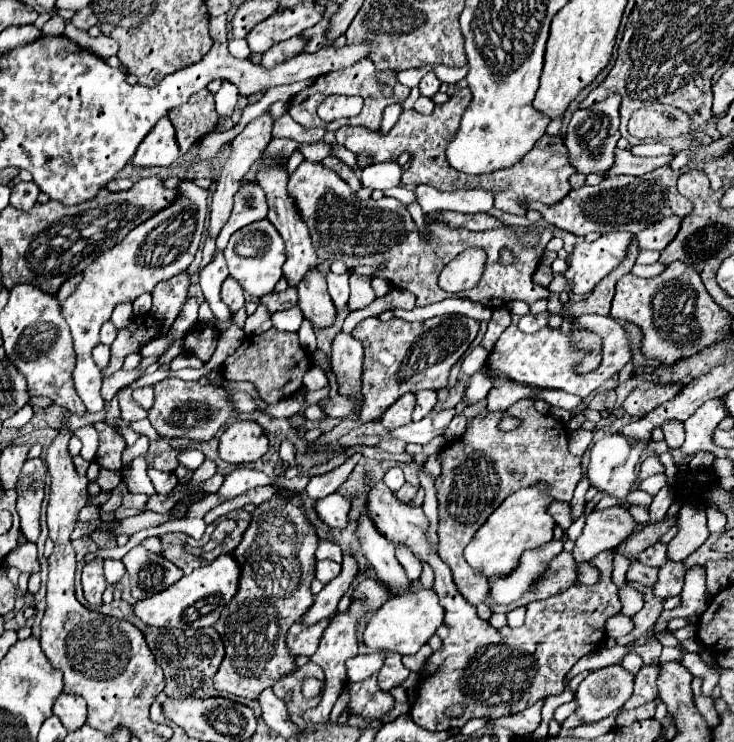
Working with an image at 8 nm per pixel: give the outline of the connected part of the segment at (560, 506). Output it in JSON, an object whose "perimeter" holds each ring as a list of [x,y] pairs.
{"perimeter":[[[553,500],[549,504],[549,514],[553,514],[553,520],[563,528],[567,530],[571,526],[571,508],[567,502],[559,502],[559,500]]]}

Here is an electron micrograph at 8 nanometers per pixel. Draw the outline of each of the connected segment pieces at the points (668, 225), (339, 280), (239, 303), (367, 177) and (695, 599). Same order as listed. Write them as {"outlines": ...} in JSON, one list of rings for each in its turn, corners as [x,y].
{"outlines":[[[[667,216],[661,222],[655,222],[653,226],[647,226],[645,230],[641,230],[635,238],[639,242],[641,250],[663,250],[667,246],[667,242],[671,242],[675,238],[675,234],[679,232],[681,226],[681,218],[679,216]]],[[[328,265],[322,266],[321,271],[326,274],[328,292],[331,294],[331,300],[335,304],[335,308],[341,310],[349,300],[349,282],[347,282],[349,274],[337,276],[337,274],[331,272]]],[[[231,276],[223,282],[221,298],[223,298],[223,302],[229,306],[229,310],[231,310],[231,312],[237,312],[237,310],[241,310],[241,308],[245,306],[243,288],[239,286],[239,282],[233,282],[233,278],[231,278]]],[[[397,162],[371,164],[361,172],[361,184],[373,190],[389,190],[401,184],[401,166]]],[[[693,568],[685,574],[685,586],[681,592],[681,604],[673,610],[665,610],[659,618],[659,622],[655,624],[655,628],[649,630],[651,633],[657,633],[657,630],[665,630],[667,622],[671,618],[687,618],[693,614],[701,614],[707,604],[709,604],[711,596],[707,592],[705,586],[705,570],[703,568]]]]}

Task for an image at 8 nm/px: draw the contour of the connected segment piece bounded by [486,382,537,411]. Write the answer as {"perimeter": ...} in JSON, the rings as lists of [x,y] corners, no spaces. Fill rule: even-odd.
{"perimeter":[[[505,382],[503,386],[491,388],[491,392],[487,395],[486,409],[489,411],[507,410],[511,404],[515,404],[521,398],[533,396],[537,390],[533,388],[525,388],[525,386],[517,386],[515,382]],[[497,404],[497,406],[495,406]]]}

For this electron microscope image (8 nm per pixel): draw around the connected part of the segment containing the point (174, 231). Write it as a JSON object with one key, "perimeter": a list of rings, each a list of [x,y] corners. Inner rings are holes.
{"perimeter":[[[183,180],[179,188],[181,188],[181,198],[173,202],[169,210],[161,210],[161,214],[155,214],[153,218],[149,218],[149,222],[143,222],[141,226],[133,228],[123,238],[123,242],[119,242],[117,246],[101,254],[97,260],[93,260],[85,268],[83,280],[77,284],[75,292],[61,304],[61,312],[71,328],[75,354],[77,354],[77,364],[73,368],[73,382],[77,394],[87,406],[87,412],[99,412],[103,408],[103,398],[99,394],[103,376],[91,358],[93,348],[99,344],[99,330],[103,322],[111,318],[113,308],[117,304],[133,302],[137,296],[145,292],[153,292],[153,288],[159,282],[165,282],[185,272],[197,254],[205,226],[205,216],[207,216],[209,190],[203,190],[189,180]]]}

